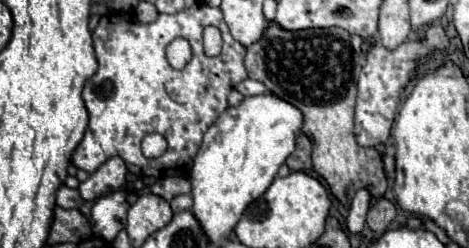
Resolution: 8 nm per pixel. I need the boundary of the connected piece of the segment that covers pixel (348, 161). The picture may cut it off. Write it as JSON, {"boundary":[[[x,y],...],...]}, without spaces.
{"boundary":[[[272,23],[260,41],[248,47],[244,67],[250,79],[262,81],[272,93],[296,105],[304,113],[302,133],[312,141],[312,163],[314,171],[328,183],[332,195],[348,209],[358,189],[368,189],[372,197],[380,199],[386,193],[386,175],[382,167],[382,155],[372,147],[360,147],[354,139],[354,105],[356,105],[356,83],[364,67],[362,39],[350,35],[344,29],[304,29],[300,33],[288,33]]]}

